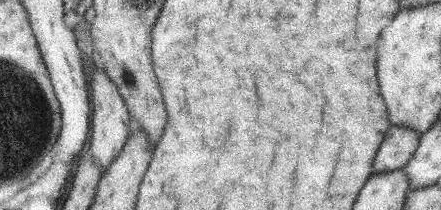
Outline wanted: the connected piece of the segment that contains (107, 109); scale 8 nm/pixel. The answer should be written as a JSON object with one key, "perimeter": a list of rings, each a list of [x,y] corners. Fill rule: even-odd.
{"perimeter":[[[93,64],[89,73],[91,74],[91,102],[93,103],[92,136],[89,149],[104,173],[105,169],[116,161],[116,157],[120,157],[120,153],[124,151],[124,147],[130,141],[133,134],[134,117],[116,82],[105,69],[102,71],[100,67]]]}

